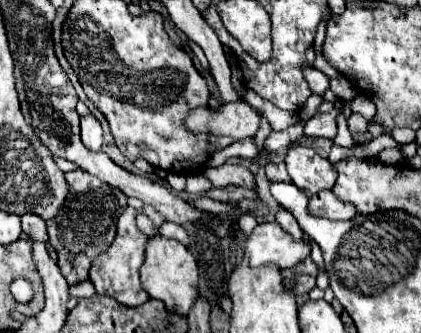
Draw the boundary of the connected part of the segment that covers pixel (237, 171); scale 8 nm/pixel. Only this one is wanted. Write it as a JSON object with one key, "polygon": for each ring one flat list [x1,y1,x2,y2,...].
{"polygon":[[222,164,218,168,206,168,204,176,216,188,224,188,228,184,238,184,238,186,242,186,246,190,254,190,256,192,254,174,248,168,240,166,240,164]]}

